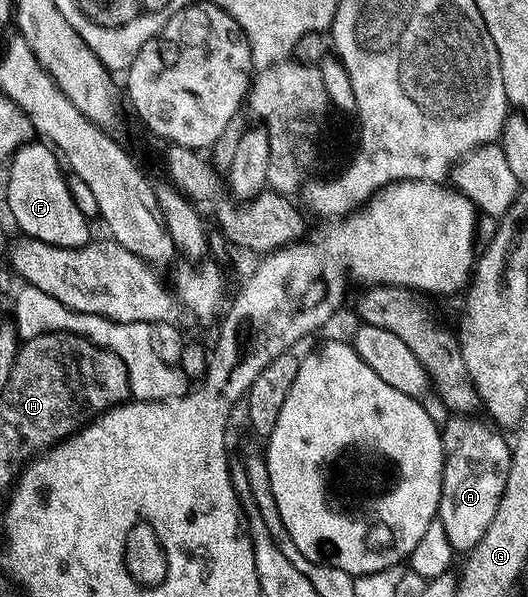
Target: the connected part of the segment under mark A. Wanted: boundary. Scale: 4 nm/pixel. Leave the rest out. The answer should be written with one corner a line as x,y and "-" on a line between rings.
450,415
447,418
446,425
444,421
440,429
442,486
436,520
448,534
448,543
452,543
455,554
465,555
480,543
480,539
484,539
484,531
488,531
496,516
496,507
500,507
504,483
508,479
512,445
507,438
505,441
501,437
503,434
493,424
477,421
477,416

